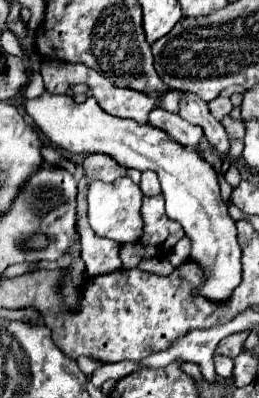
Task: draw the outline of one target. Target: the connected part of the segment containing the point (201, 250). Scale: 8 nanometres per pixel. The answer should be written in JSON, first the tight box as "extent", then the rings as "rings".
{"extent":[24,92,240,304],"rings":[[[44,92],[34,100],[26,100],[24,110],[42,134],[58,148],[72,154],[106,154],[124,168],[136,168],[140,172],[154,170],[166,198],[166,214],[182,224],[192,242],[190,258],[204,270],[206,280],[194,294],[216,304],[222,304],[232,296],[234,288],[240,284],[240,246],[236,240],[236,224],[228,216],[226,204],[220,198],[216,172],[198,156],[196,150],[176,144],[158,128],[102,112],[94,96],[88,96],[84,104],[76,104],[68,94]]]}

